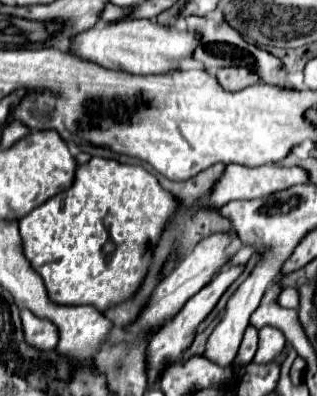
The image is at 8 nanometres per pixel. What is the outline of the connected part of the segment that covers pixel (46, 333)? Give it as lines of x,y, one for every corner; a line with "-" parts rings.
23,309
21,311
22,329
25,331
27,343
31,343
37,349
51,351
59,341
59,329
41,317
37,317
33,311

